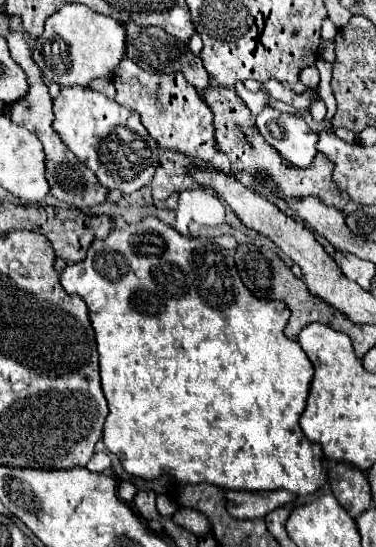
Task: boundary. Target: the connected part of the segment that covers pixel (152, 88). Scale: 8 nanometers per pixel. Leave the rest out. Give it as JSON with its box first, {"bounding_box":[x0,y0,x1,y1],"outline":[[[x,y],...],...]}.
{"bounding_box":[114,57,216,163],"outline":[[[124,57],[114,71],[114,85],[116,101],[140,113],[144,127],[162,149],[182,151],[184,155],[206,163],[212,159],[216,153],[212,111],[200,99],[198,91],[190,87],[190,83],[178,71],[170,75],[148,73],[140,69],[132,59]]]}

